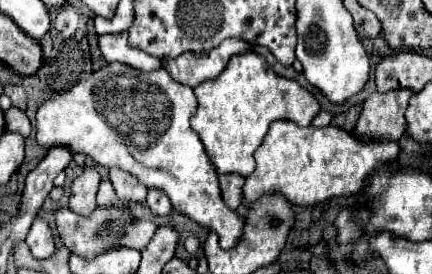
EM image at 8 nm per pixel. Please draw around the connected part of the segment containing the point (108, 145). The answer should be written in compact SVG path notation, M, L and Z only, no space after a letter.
M114 62L94 72L90 78L80 80L70 90L62 94L54 94L50 100L46 100L36 112L36 140L40 146L46 148L64 144L72 152L82 152L90 156L100 166L106 168L118 166L130 172L146 188L158 188L164 194L168 194L178 214L216 232L220 236L222 248L232 248L242 236L244 218L238 212L228 210L228 206L224 206L222 202L218 172L208 160L200 136L190 128L190 120L196 114L196 110L198 110L198 102L194 92L188 86L182 86L176 80L172 80L166 70L142 72L132 66Z

